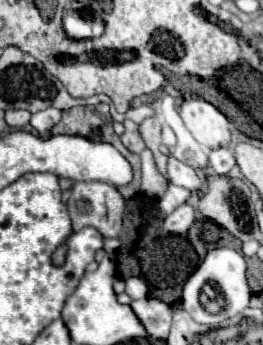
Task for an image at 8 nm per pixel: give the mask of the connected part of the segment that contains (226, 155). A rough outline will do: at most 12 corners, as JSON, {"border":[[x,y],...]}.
{"border":[[231,147],[213,149],[209,163],[215,173],[229,175],[235,165]]}

